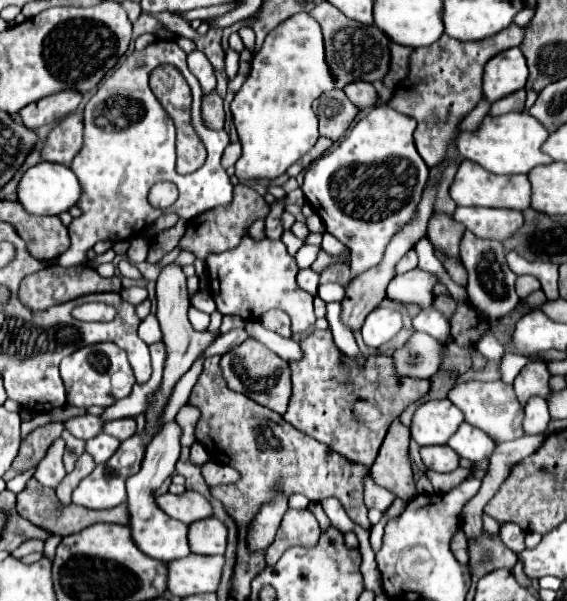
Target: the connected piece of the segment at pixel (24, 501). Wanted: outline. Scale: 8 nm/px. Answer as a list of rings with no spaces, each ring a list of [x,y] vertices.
[[[30,479],[26,489],[22,493],[18,493],[18,505],[16,505],[16,511],[20,517],[24,517],[26,521],[34,523],[36,527],[42,527],[54,535],[72,535],[72,533],[78,533],[94,523],[122,523],[122,525],[128,525],[130,523],[130,515],[128,515],[128,505],[122,503],[114,509],[106,509],[106,511],[92,511],[92,509],[86,509],[82,505],[62,505],[54,493],[54,489],[48,489],[48,487],[42,487],[36,479]]]

